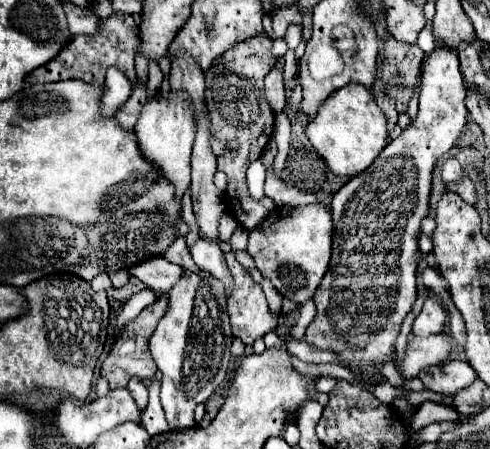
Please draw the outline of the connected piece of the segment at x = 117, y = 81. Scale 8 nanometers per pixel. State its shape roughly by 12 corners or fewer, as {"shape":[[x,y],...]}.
{"shape":[[107,69],[105,117],[127,103],[131,81],[119,69]]}

